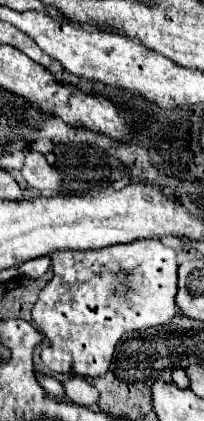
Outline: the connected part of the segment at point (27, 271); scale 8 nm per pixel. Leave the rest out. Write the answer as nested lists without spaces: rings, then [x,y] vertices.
[[[44,255],[44,257],[36,257],[36,259],[22,263],[18,269],[24,277],[36,279],[36,277],[42,277],[48,271],[48,267],[50,267],[50,255]]]

